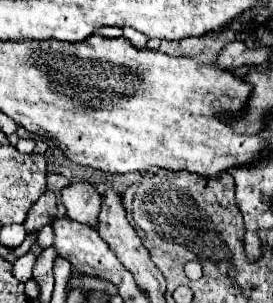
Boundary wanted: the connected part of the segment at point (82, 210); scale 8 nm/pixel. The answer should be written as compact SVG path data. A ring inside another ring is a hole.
M82 181L82 183L72 183L72 185L64 187L62 203L64 203L70 219L96 227L98 213L102 207L102 195L90 183Z

